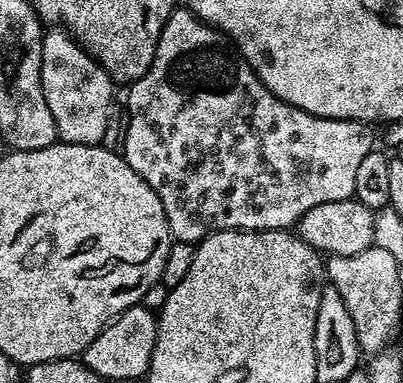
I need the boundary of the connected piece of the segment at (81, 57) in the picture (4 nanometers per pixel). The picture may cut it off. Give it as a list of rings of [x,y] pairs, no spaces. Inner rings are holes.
[[[67,30],[45,31],[42,42],[42,94],[50,114],[54,114],[57,137],[65,144],[100,144],[112,120],[114,81]],[[60,31],[60,32],[52,32]]]

